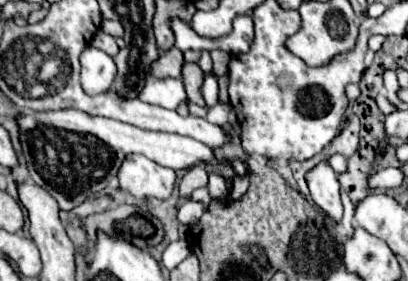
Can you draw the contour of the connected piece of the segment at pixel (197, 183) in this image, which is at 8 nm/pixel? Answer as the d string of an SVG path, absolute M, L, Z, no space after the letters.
M194 166L186 172L186 176L180 182L180 196L188 198L192 194L192 190L196 188L204 188L208 184L208 174L202 166Z

